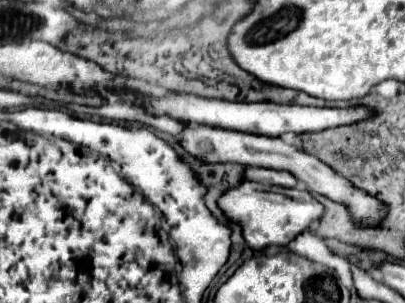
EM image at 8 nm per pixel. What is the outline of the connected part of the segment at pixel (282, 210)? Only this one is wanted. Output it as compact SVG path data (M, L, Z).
M247 180L223 192L217 200L217 206L229 222L241 226L243 238L253 250L263 250L269 244L287 246L297 234L301 234L313 222L317 222L317 218L321 218L321 204L307 190L281 186L271 186L269 190L265 190L257 182Z

